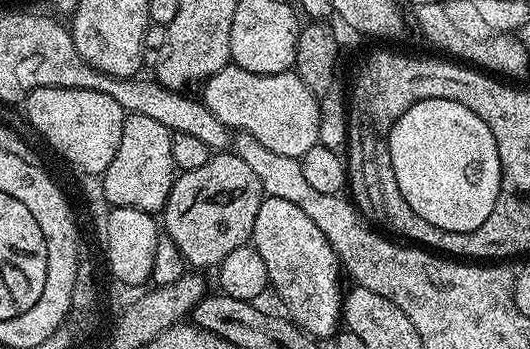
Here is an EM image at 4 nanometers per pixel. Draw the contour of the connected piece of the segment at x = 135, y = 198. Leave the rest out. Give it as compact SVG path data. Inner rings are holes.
M128 113L122 127L122 140L118 142L118 152L114 163L102 175L105 199L117 209L134 207L153 215L163 210L172 190L172 183L178 176L174 159L170 155L173 132L149 116Z

